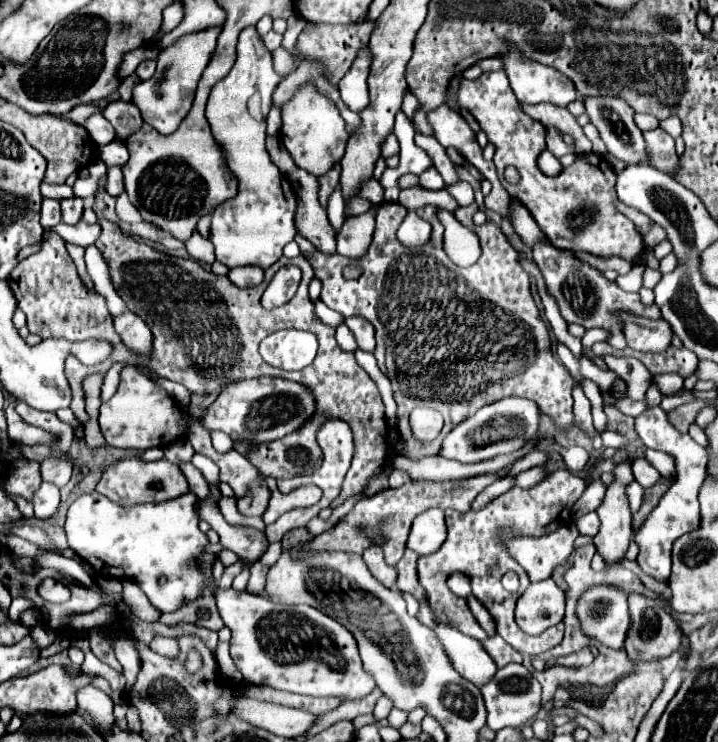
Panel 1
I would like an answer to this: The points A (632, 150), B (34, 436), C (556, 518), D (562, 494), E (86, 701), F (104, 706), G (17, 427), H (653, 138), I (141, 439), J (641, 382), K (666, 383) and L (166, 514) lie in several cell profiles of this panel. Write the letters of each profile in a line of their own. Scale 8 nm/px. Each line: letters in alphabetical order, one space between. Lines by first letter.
A
B G
C D
E F
H
I
J
K
L

